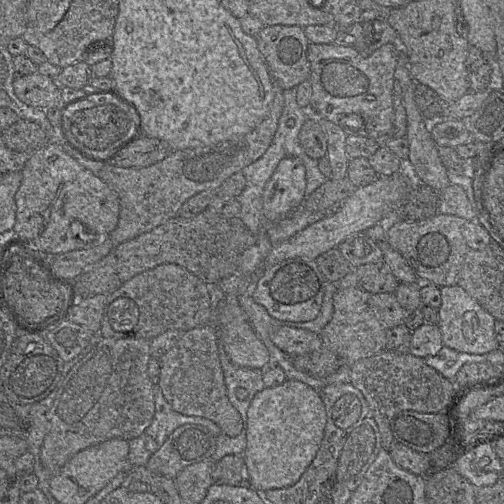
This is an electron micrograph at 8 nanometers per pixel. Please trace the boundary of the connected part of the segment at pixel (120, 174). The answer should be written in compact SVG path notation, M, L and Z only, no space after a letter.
M274 82L274 99L265 119L250 133L216 145L173 150L162 161L142 168L122 168L106 164L98 176L118 196L120 215L116 228L109 235L114 246L151 231L178 216L183 204L202 191L217 191L233 174L258 160L271 144L281 116L283 89Z

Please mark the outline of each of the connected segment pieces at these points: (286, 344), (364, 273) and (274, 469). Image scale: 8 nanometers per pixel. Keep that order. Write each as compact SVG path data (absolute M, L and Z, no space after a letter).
M281 326L272 334L271 340L289 356L309 354L321 347L318 333L290 326Z
M384 260L363 264L355 270L359 287L369 294L395 293L400 284Z
M286 379L276 387L258 392L248 409L247 445L243 454L247 484L258 492L294 485L313 461L326 426L326 411L319 391L296 380Z

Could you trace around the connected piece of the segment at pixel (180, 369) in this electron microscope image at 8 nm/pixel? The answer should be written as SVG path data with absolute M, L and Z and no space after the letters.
M205 325L184 332L174 347L159 360L158 385L174 410L187 416L210 419L230 437L236 437L241 433L241 415L231 404L227 394L219 357L218 330L215 326Z

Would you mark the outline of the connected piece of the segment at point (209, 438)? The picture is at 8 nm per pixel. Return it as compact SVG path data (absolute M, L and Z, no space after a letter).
M202 425L179 426L151 456L146 467L155 474L174 479L185 467L212 459L216 438Z

